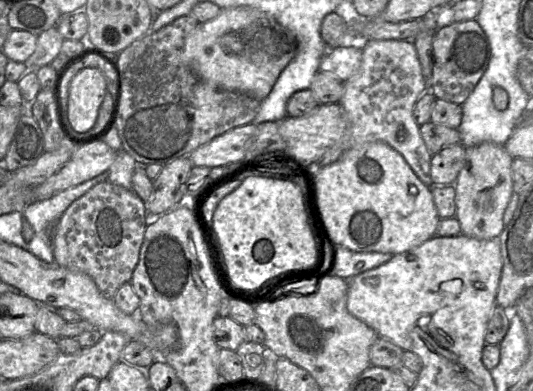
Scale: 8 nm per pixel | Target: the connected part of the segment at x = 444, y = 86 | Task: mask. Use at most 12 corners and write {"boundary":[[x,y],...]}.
{"boundary":[[476,19],[433,37],[429,90],[463,105],[491,48]]}

